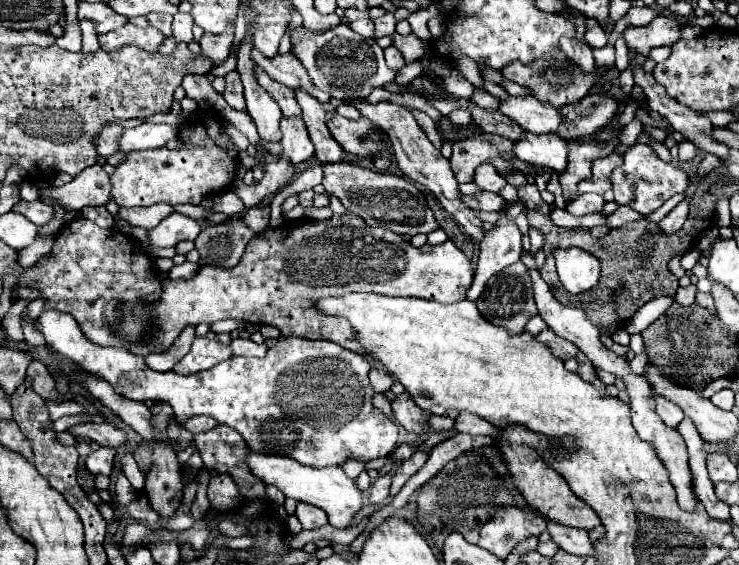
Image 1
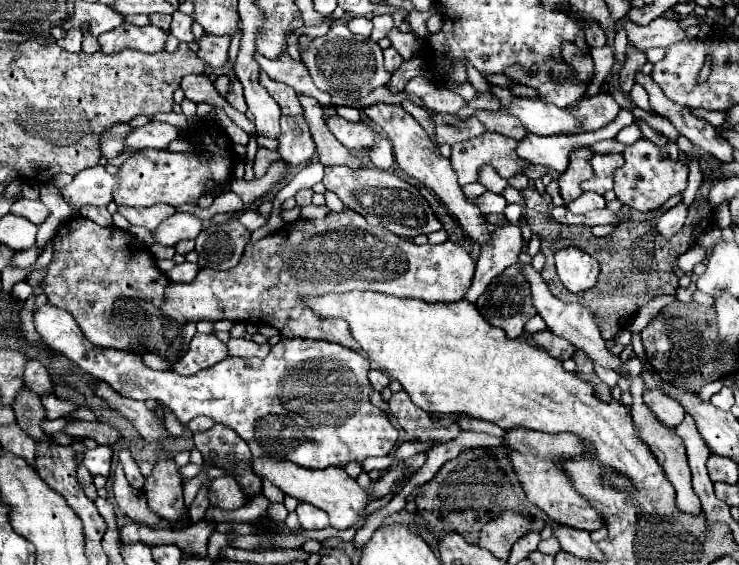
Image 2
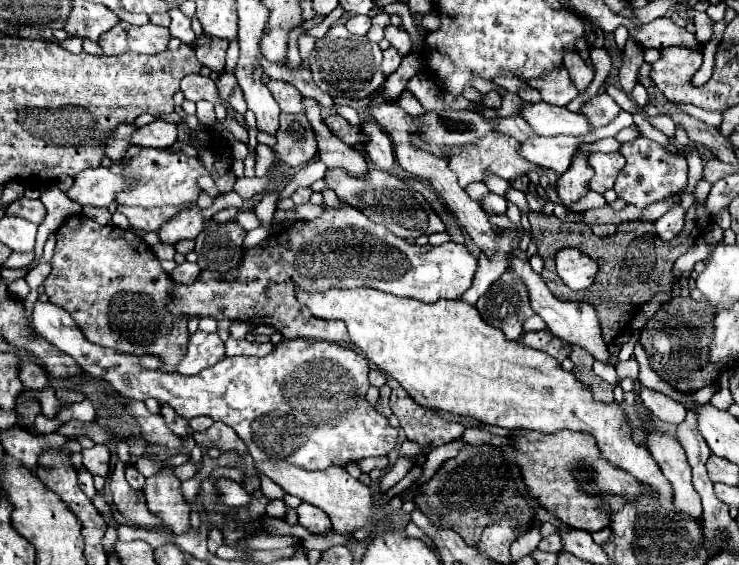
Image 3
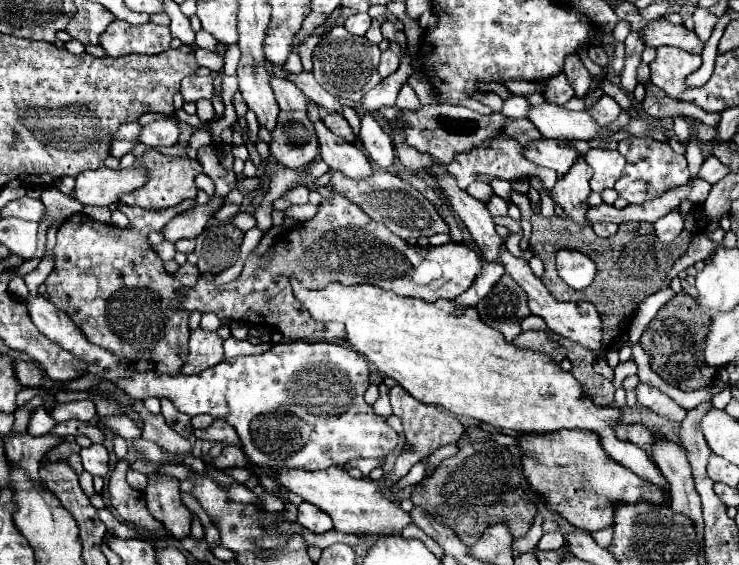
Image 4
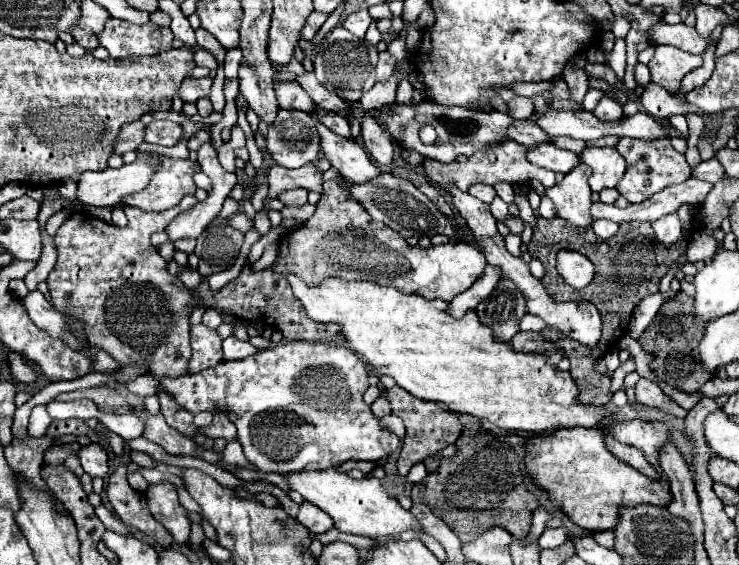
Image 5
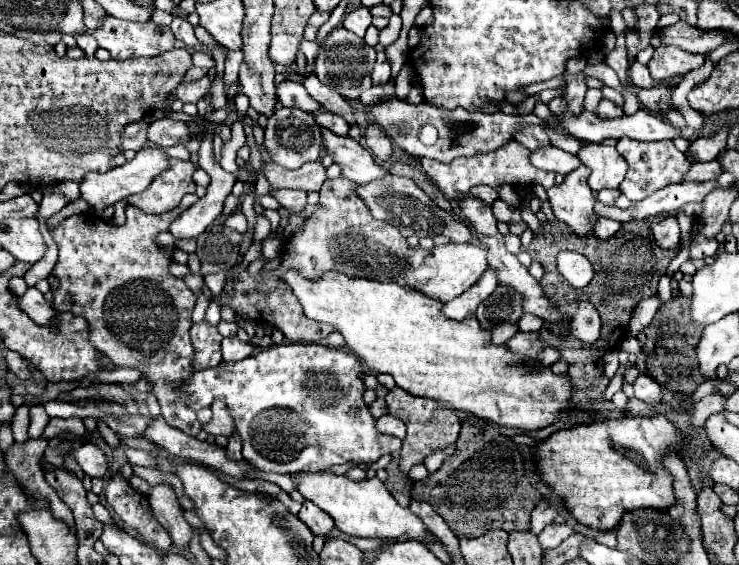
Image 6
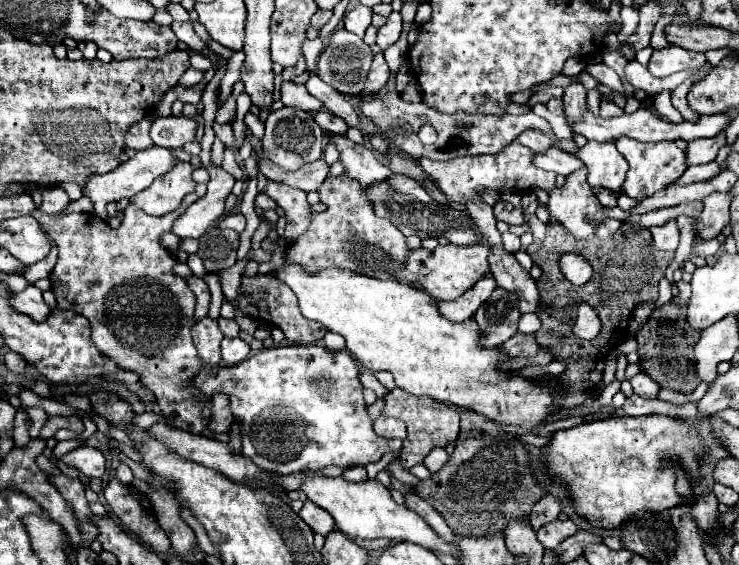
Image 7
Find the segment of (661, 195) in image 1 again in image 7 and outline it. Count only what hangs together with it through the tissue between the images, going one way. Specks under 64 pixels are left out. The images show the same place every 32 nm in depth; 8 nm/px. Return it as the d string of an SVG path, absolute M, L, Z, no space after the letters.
M622 136L616 140L616 148L626 158L626 162L630 164L630 170L626 174L622 190L624 190L624 194L628 194L634 200L642 200L642 198L652 196L656 190L678 180L688 168L684 152L678 150L676 146L672 146L672 142L642 144L642 142L636 142L632 138Z

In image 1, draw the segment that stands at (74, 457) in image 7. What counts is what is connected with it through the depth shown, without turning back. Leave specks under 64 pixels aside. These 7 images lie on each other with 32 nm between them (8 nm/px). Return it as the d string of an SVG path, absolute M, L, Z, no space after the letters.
M98 448L98 450L94 450L94 452L86 458L86 468L88 468L88 472L92 472L94 476L96 476L96 474L110 476L112 466L114 466L114 456L116 456L116 450L114 450L114 448Z

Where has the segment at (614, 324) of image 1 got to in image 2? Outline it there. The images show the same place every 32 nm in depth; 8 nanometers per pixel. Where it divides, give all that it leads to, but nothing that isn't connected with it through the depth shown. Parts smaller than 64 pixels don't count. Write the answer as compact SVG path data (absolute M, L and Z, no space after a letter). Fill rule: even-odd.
M699 193L696 194L696 200L690 204L688 208L688 218L684 228L664 240L664 236L656 236L654 244L652 244L652 224L650 222L624 222L620 226L614 228L612 234L604 236L604 238L596 238L592 236L590 228L586 226L564 226L552 220L552 216L548 212L536 212L536 210L526 210L526 220L532 232L542 236L542 248L540 252L546 256L546 264L542 268L542 278L548 284L550 292L560 298L562 302L580 302L584 306L588 306L596 318L596 324L602 330L602 336L606 340L614 338L620 330L626 328L626 322L632 320L632 316L638 312L638 308L642 308L646 302L650 302L654 296L675 295L679 287L678 278L672 272L672 260L678 258L680 254L684 254L696 240L698 240L698 230L704 232L704 226L710 224L708 222L708 214L712 212L712 207L708 204L708 198L704 198ZM564 244L576 246L584 252L588 252L590 256L596 256L596 260L600 262L600 276L594 288L580 292L580 294L572 294L568 290L564 290L564 284L560 282L556 268L554 268L554 252L564 248Z

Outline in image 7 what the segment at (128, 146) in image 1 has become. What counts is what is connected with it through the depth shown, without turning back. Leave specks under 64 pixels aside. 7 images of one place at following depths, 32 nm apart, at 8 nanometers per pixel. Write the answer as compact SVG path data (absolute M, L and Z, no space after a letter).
M168 116L168 118L156 118L150 128L152 142L162 148L180 148L186 142L192 142L196 138L198 124L194 124L194 118L184 116Z

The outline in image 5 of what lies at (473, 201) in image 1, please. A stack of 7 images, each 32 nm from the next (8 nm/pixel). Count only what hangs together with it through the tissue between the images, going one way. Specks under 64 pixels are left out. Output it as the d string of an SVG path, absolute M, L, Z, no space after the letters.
M494 198L492 202L490 202L490 212L492 212L492 216L496 218L496 220L506 220L510 214L508 214L508 210L506 210L506 202L502 200L502 198Z

